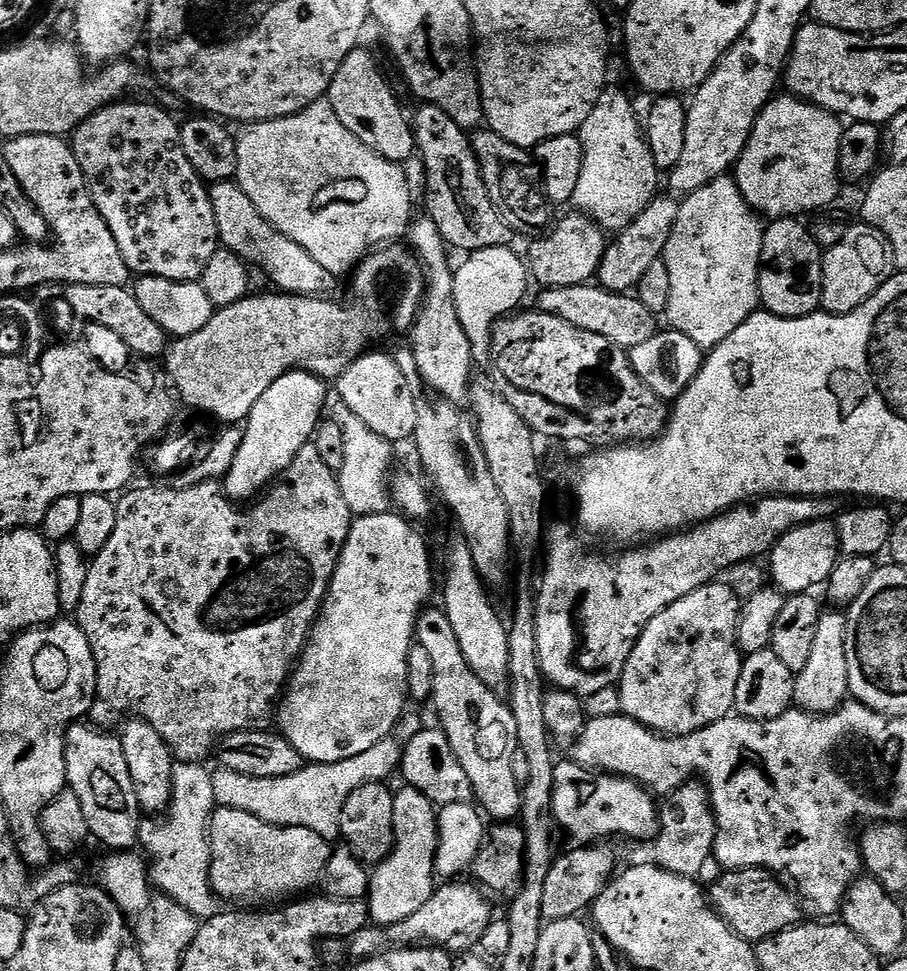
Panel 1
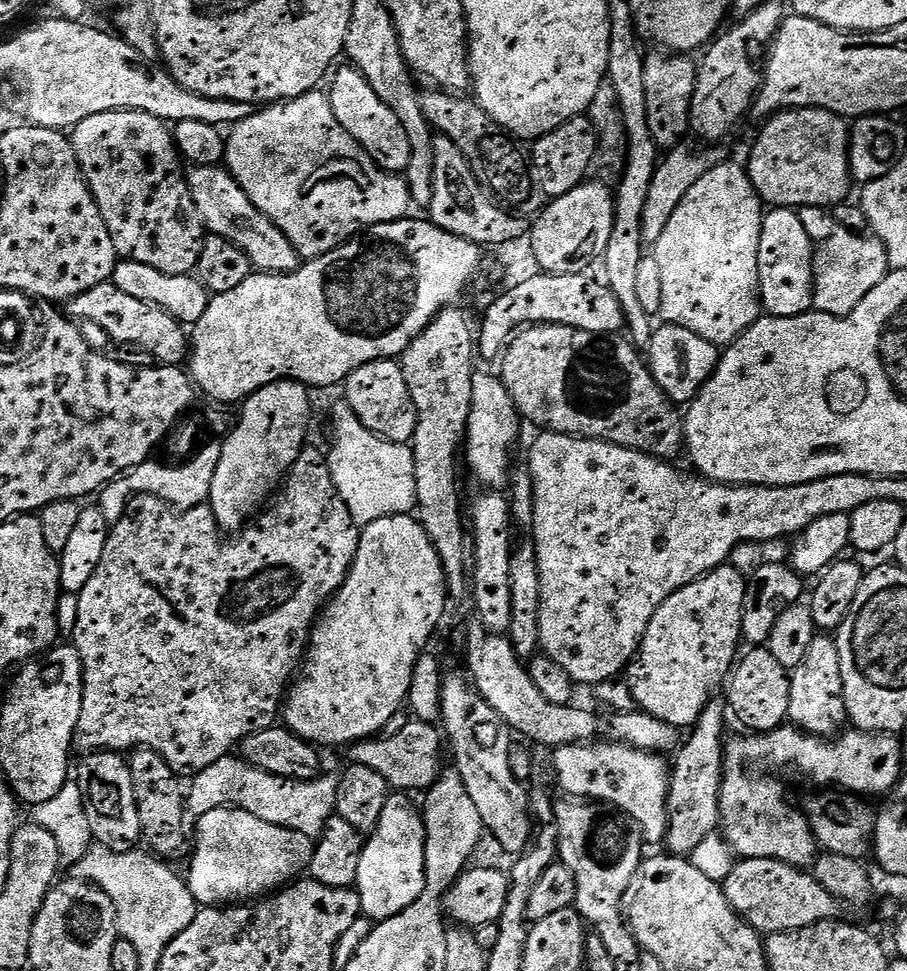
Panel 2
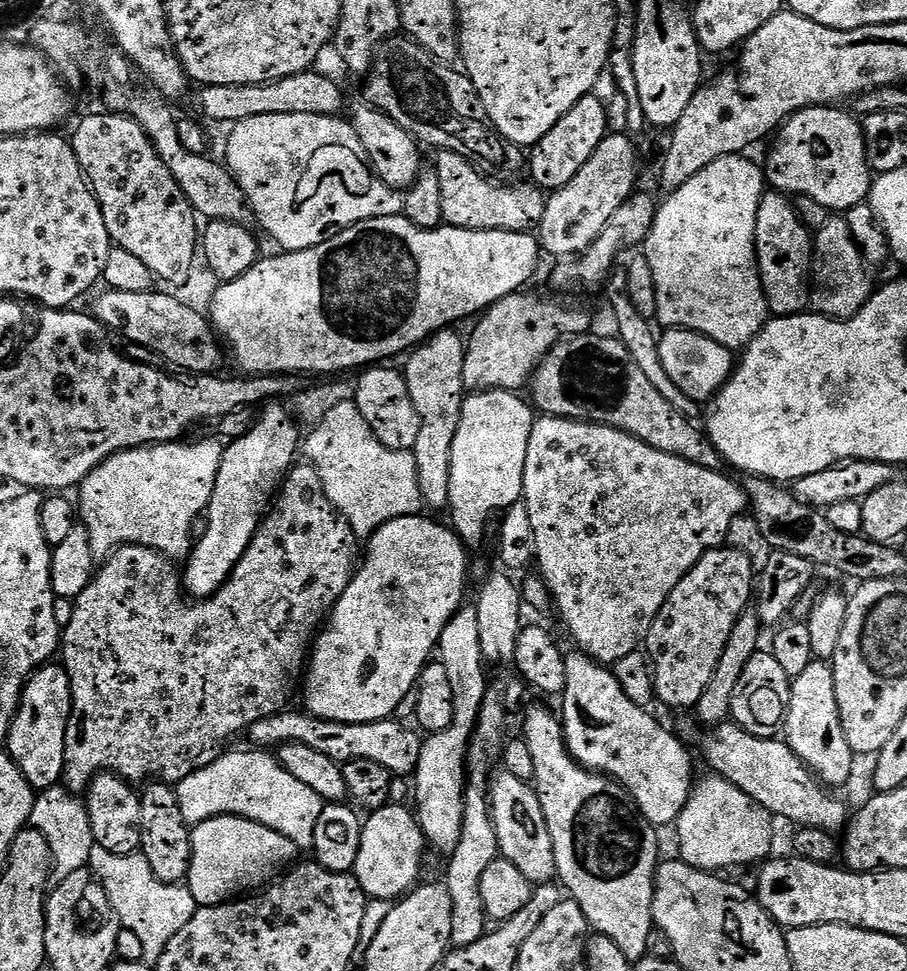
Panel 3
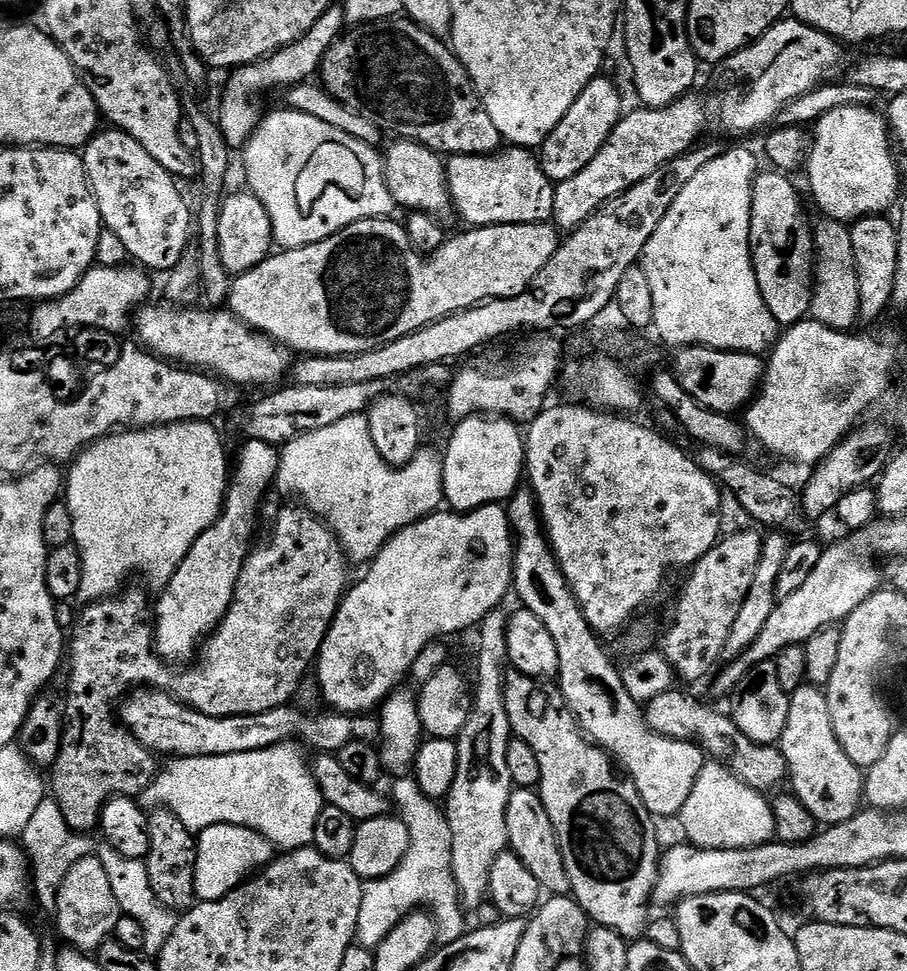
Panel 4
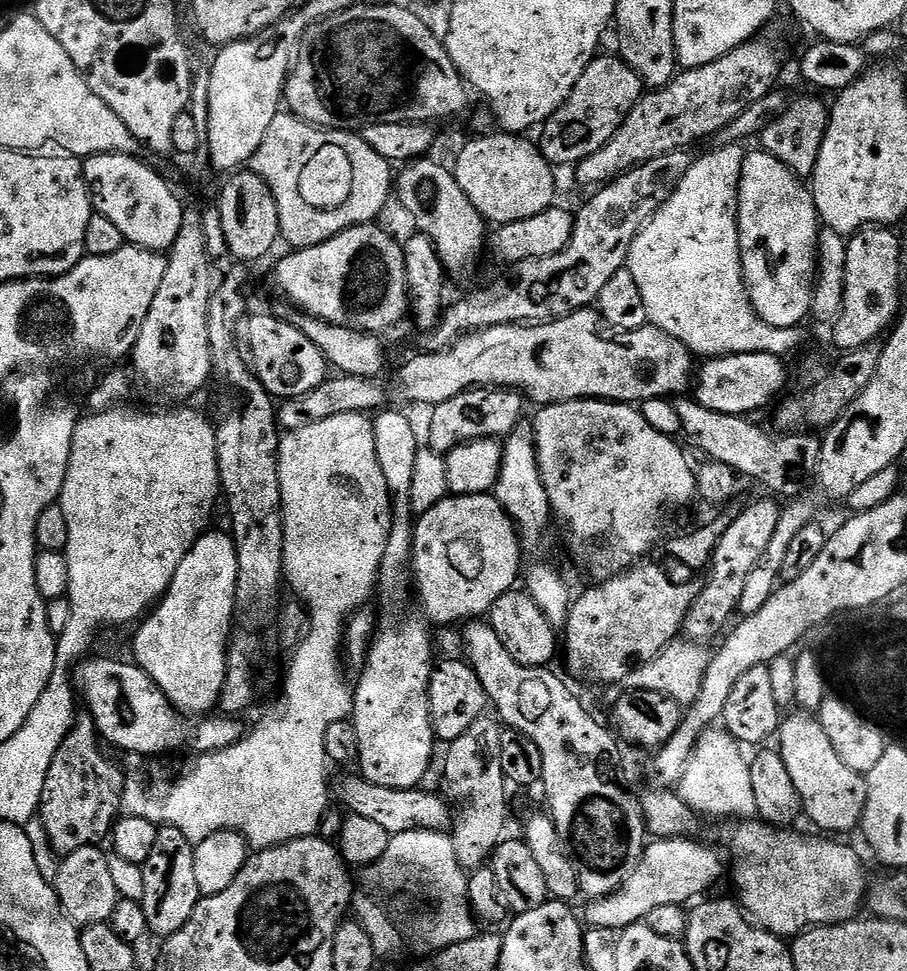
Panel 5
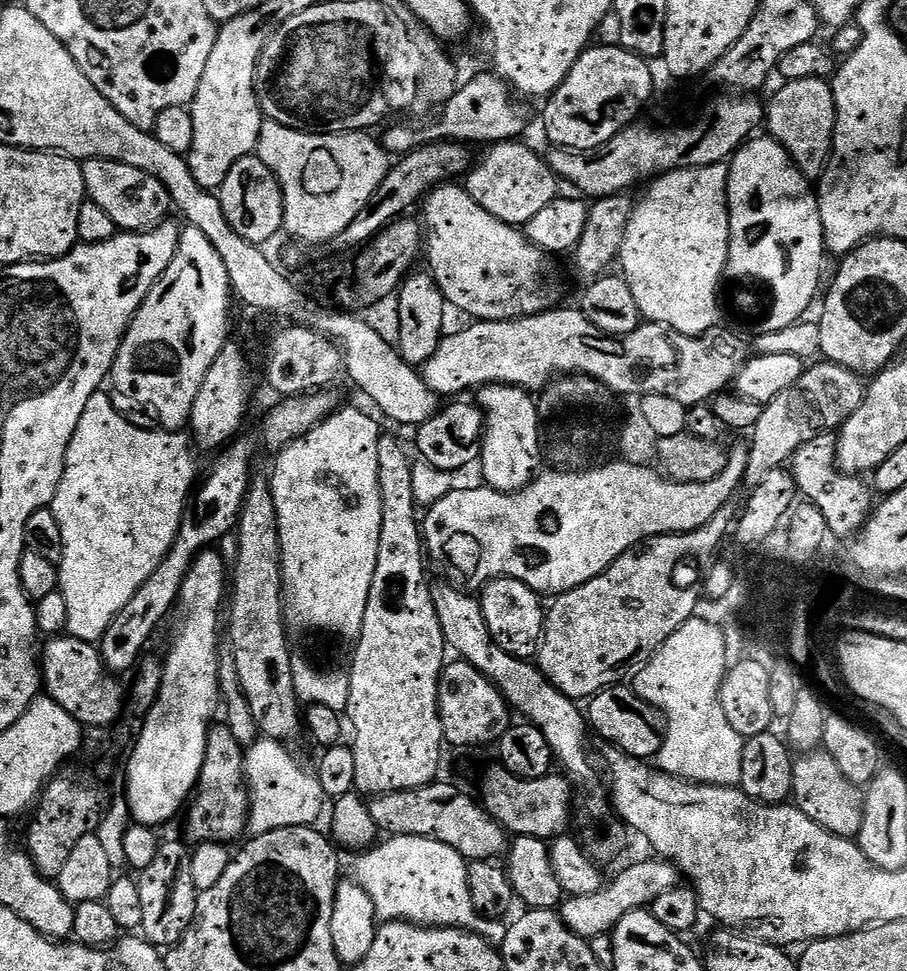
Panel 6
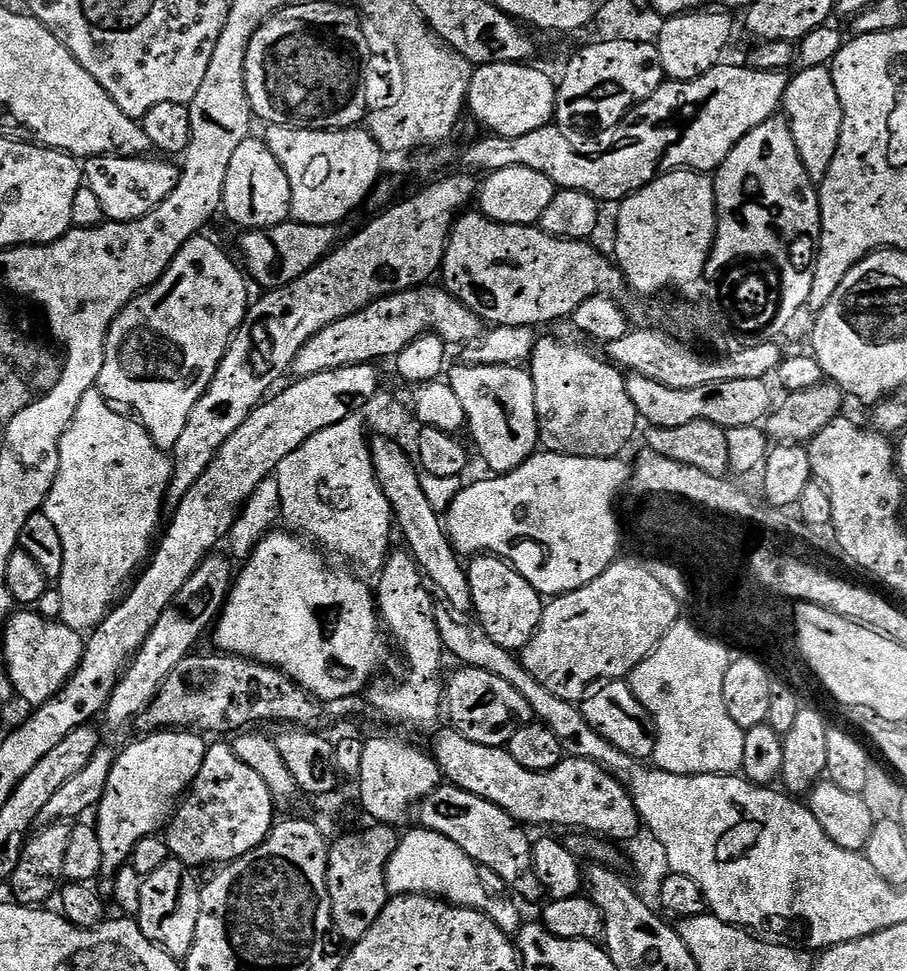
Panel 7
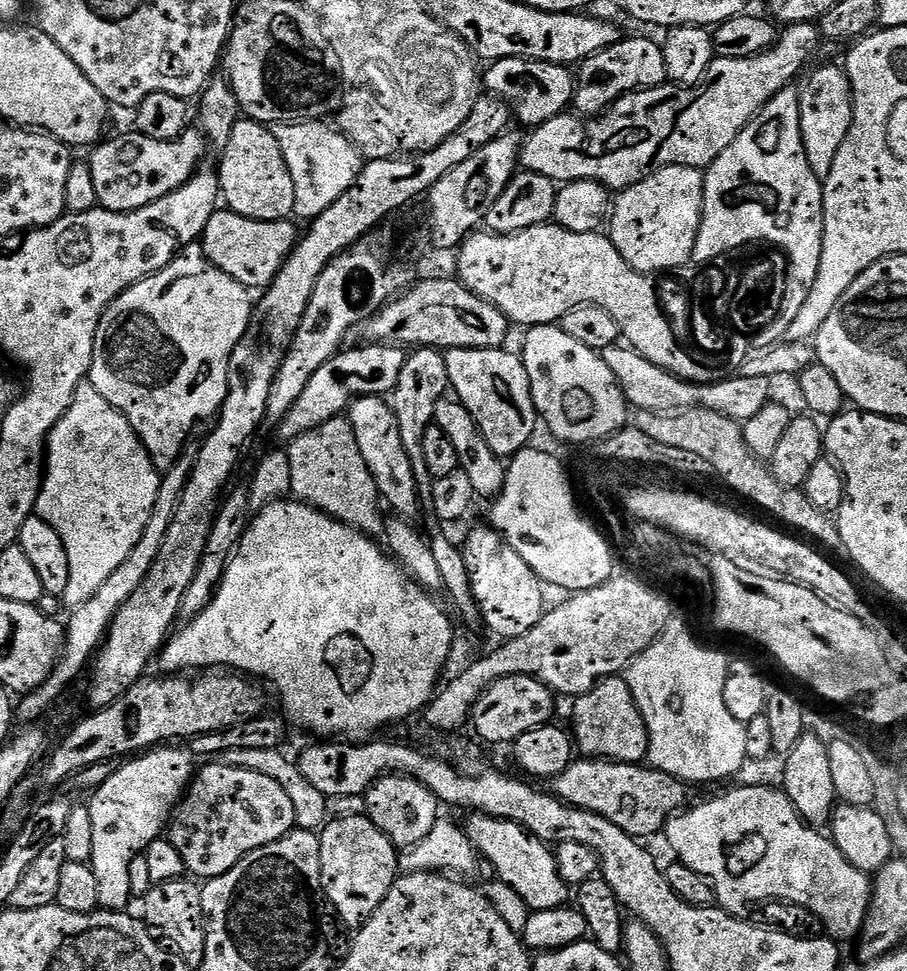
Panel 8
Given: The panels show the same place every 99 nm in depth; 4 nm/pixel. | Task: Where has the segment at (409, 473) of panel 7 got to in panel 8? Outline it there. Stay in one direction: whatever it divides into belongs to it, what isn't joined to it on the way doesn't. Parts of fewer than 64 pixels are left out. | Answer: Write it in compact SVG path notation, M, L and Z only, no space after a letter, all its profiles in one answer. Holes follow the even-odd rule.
M361 396L359 400L352 401L346 419L352 425L358 450L374 478L381 501L387 507L389 504L396 511L393 513L397 517L416 518L422 507L420 491L416 486L414 470L410 466L410 454L406 454L402 433L398 431L398 418L392 410L391 403L378 396Z

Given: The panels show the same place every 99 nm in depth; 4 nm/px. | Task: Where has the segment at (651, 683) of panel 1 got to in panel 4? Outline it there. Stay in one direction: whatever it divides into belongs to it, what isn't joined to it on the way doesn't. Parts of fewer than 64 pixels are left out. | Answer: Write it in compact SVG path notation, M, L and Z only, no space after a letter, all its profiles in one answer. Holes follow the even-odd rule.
M739 532L724 536L697 564L691 565L662 645L664 657L679 679L681 676L684 680L700 680L712 667L717 667L716 659L724 656L726 638L730 638L730 626L734 626L734 618L738 618L738 610L742 610L742 602L750 594L763 549L761 533Z

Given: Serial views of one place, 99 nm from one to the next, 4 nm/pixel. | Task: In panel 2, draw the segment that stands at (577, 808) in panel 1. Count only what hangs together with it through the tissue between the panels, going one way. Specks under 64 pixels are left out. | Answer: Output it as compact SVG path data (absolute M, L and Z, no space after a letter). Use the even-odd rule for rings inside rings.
M585 742L557 748L551 756L556 767L556 780L564 791L561 793L585 802L611 806L638 825L649 845L665 843L670 764L663 755L650 752L647 748L631 748L629 744Z

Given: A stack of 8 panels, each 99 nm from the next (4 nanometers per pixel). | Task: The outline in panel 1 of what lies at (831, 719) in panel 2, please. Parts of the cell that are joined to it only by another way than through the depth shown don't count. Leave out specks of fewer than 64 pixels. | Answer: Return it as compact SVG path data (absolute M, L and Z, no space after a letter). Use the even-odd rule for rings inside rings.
M840 610L821 611L818 630L810 649L810 659L801 672L795 673L794 704L805 712L823 714L833 712L849 699L848 683L850 670L846 667L846 622L847 615Z

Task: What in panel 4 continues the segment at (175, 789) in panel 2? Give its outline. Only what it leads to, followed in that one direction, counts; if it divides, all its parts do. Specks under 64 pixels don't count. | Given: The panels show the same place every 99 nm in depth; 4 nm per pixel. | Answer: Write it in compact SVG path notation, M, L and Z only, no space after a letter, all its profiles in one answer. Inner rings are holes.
M168 808L151 809L148 812L148 833L150 834L150 850L146 857L150 886L160 904L166 909L187 910L193 907L196 900L196 842L184 820L176 812Z

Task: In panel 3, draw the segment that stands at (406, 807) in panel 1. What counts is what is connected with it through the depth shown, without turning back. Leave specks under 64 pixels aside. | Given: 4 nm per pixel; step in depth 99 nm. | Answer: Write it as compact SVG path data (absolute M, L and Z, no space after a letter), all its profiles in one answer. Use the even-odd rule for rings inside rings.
M389 802L383 808L375 809L369 820L367 817L363 821L362 846L358 846L354 875L364 893L372 900L399 901L417 883L426 841L413 809L404 806L400 802Z

